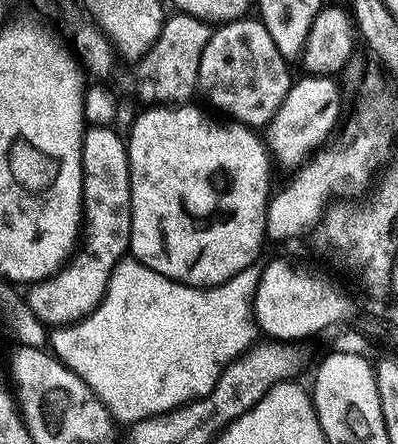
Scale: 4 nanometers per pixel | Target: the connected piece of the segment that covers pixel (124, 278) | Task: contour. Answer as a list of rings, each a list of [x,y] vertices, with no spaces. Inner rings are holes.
[[[127,256],[115,264],[114,271],[108,280],[106,294],[103,295],[102,302],[95,307],[94,311],[87,318],[79,320],[79,322],[53,331],[54,347],[52,347],[52,353],[68,369],[76,372],[76,376],[80,376],[80,380],[84,380],[84,384],[88,384],[88,388],[106,405],[106,411],[110,413],[110,417],[115,423],[126,422],[125,424],[133,424],[142,422],[145,418],[155,418],[156,415],[174,410],[185,402],[192,402],[195,398],[208,396],[208,392],[212,392],[216,380],[220,380],[220,376],[227,364],[229,362],[237,362],[238,357],[250,349],[255,341],[254,334],[256,335],[256,328],[252,323],[251,299],[257,289],[262,269],[261,265],[255,264],[244,268],[240,272],[236,272],[236,276],[232,276],[228,282],[224,282],[220,286],[199,288],[194,284],[174,282],[171,278],[160,276],[160,272],[152,272],[152,268],[148,268],[144,264],[134,261],[133,257]]]

